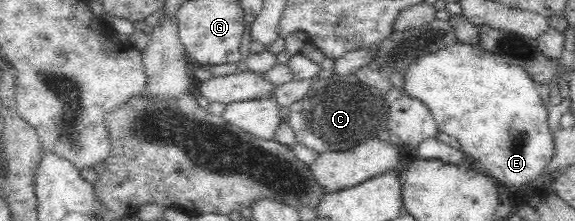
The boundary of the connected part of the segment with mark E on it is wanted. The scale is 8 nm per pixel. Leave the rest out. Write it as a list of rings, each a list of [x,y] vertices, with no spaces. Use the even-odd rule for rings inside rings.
[[[456,41],[454,44],[449,44],[441,49],[436,49],[428,53],[417,56],[402,72],[402,84],[404,84],[404,90],[402,91],[407,97],[415,98],[419,100],[436,121],[438,130],[456,138],[460,143],[462,152],[476,165],[475,168],[486,173],[493,178],[502,188],[514,189],[522,184],[528,184],[532,181],[542,179],[544,167],[552,160],[555,154],[555,145],[552,139],[553,134],[550,132],[547,126],[547,113],[548,109],[542,102],[542,97],[538,93],[535,82],[530,78],[528,72],[526,72],[521,66],[511,64],[503,56],[494,54],[484,50],[482,47],[466,44],[460,41]]]

